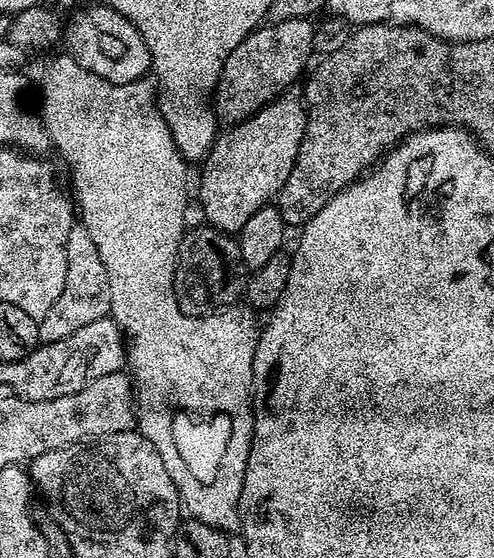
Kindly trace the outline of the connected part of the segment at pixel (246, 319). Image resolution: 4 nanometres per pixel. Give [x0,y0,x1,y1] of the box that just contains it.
[38,53,258,532]

